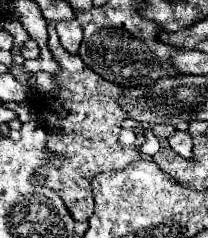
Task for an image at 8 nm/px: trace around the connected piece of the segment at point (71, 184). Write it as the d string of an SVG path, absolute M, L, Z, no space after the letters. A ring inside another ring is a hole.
M48 22L48 48L50 52L54 54L54 58L58 60L58 64L62 66L62 70L56 74L56 78L62 82L62 90L58 94L48 94L48 96L42 96L42 98L34 98L36 106L48 106L52 110L56 110L60 114L60 120L64 122L64 138L58 138L58 140L48 140L48 148L54 150L54 152L60 152L66 156L64 162L50 162L46 168L40 170L40 174L44 178L48 178L48 188L56 190L62 198L64 198L64 204L68 206L70 214L74 216L76 222L88 222L88 218L92 216L94 212L94 194L92 194L92 178L100 172L106 172L106 170L124 170L136 162L142 160L142 152L140 152L140 146L134 146L134 150L126 150L120 142L118 142L118 134L122 130L122 122L126 120L128 116L128 110L124 110L120 104L118 104L118 98L122 98L122 88L100 78L96 72L88 70L88 66L84 66L84 62L76 56L76 54L68 54L60 44L58 44L58 34L54 30L54 24Z

